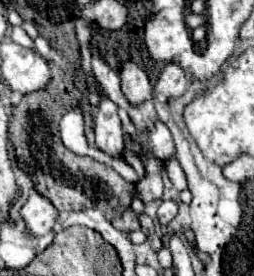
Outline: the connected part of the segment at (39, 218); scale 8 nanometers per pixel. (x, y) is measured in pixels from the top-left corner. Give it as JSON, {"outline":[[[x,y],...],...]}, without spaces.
{"outline":[[[36,189],[30,193],[26,205],[20,209],[28,229],[32,235],[42,237],[50,231],[54,231],[54,225],[58,221],[58,209]]]}

